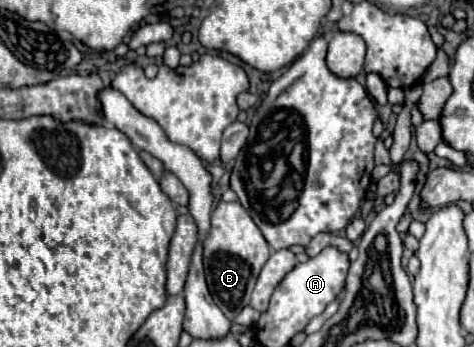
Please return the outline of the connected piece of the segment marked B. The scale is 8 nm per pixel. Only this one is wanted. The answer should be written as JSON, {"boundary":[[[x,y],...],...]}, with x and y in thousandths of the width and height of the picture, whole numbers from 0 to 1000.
{"boundary":[[[462,582],[445,617],[445,674],[428,697],[428,761],[445,853],[483,922],[525,882],[530,836],[563,744],[568,703],[521,605],[504,582]]]}

